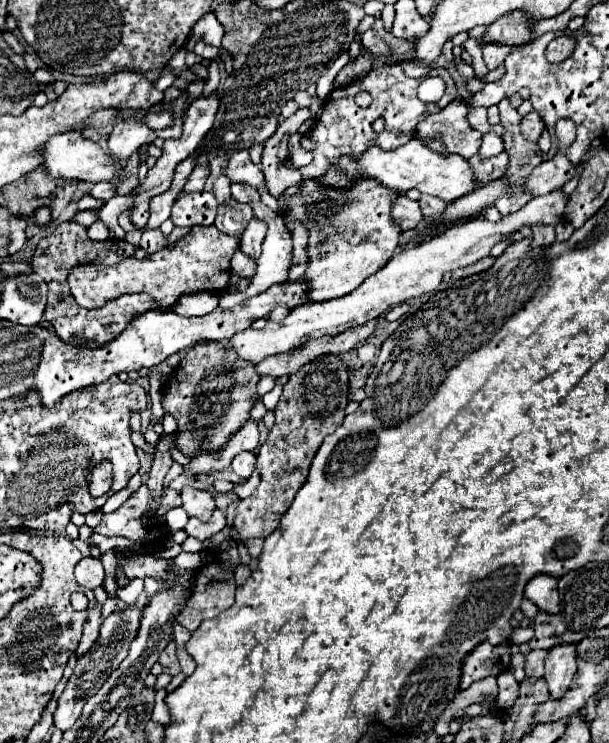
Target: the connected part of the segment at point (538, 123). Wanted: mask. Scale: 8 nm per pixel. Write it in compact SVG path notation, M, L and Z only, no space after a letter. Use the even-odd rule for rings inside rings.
M531 112L531 114L527 114L521 120L521 130L523 130L523 136L527 140L537 142L539 136L541 136L541 132L543 132L543 128L545 128L545 124L543 124L543 120L541 120L541 116L537 112Z

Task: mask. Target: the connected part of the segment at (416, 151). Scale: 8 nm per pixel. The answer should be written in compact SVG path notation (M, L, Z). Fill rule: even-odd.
M411 138L405 146L385 152L379 146L373 146L365 152L365 156L359 156L357 160L349 160L349 158L341 158L339 160L339 168L347 174L347 176L363 176L363 178L377 178L381 180L381 184L385 184L387 188L393 190L411 190L417 188L421 194L431 194L441 198L443 202L455 202L459 198L463 198L465 194L473 192L479 188L477 176L471 170L469 162L457 154L449 154L449 156L441 156L437 152L433 152L429 146L425 146L421 140Z

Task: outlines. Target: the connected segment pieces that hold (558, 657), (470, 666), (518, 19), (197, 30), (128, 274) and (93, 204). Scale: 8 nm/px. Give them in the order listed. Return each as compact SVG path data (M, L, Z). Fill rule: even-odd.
M561 644L551 648L545 658L545 680L553 700L559 700L569 690L577 672L577 660L573 652L575 644Z
M483 642L465 658L463 674L461 674L461 688L469 688L473 682L487 678L487 676L499 676L501 672L509 670L511 662L511 648L507 644L493 646L489 642Z
M515 10L497 20L487 28L483 38L479 40L481 44L497 44L497 46L521 46L531 42L531 32L533 24L537 20L525 16L525 12Z
M209 12L209 14L205 14L205 18L201 18L201 20L193 26L193 32L191 32L185 48L187 48L187 50L193 50L193 46L197 44L199 38L203 38L207 44L219 48L223 34L225 34L225 32L223 32L219 20L215 18L213 12Z
M193 226L191 234L175 242L173 248L163 248L149 254L145 260L129 258L117 266L75 266L69 274L69 286L75 302L87 310L101 308L109 300L117 300L123 294L145 292L153 296L161 308L173 308L179 296L195 290L207 290L223 294L231 276L231 256L237 250L237 238L219 232L215 226Z
M83 196L79 202L77 202L77 206L79 206L79 210L99 210L99 208L103 208L105 206L105 202L103 200L97 200L97 198L93 198L93 196Z

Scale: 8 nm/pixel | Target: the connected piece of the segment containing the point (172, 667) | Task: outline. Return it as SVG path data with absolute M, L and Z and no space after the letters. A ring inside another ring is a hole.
M171 640L171 642L167 644L167 648L161 652L159 664L163 667L164 673L172 676L180 673L181 666L179 666L179 660L177 660L177 656L175 656L175 642L173 642L173 640Z

